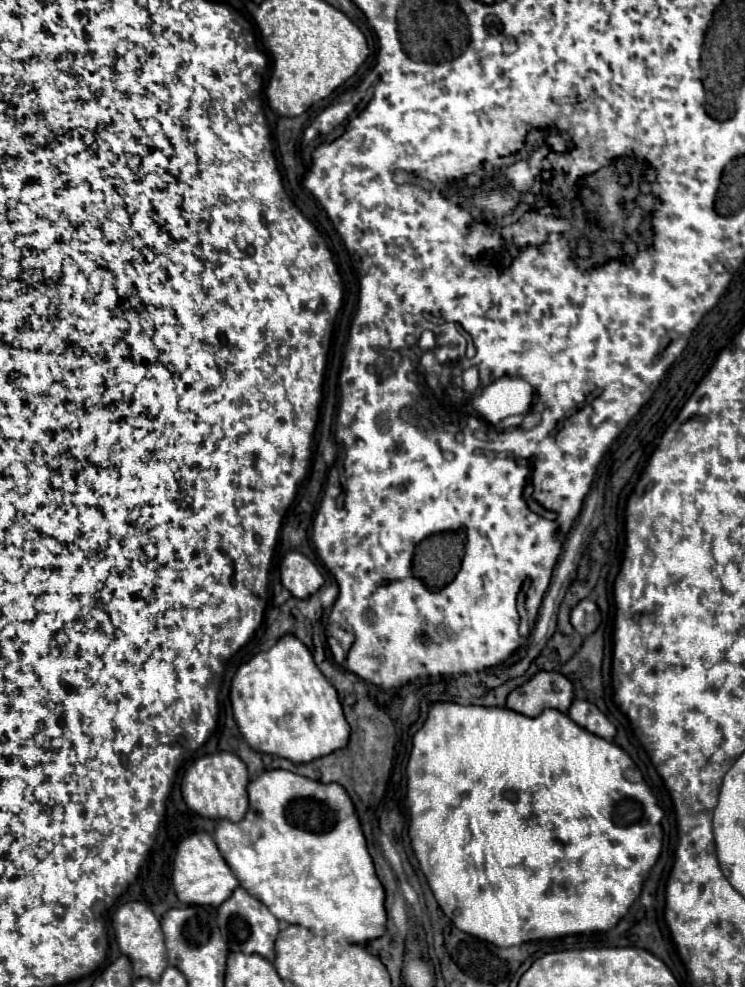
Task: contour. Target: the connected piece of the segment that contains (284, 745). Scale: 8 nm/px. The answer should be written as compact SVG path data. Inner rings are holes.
M292 634L282 636L270 650L256 654L238 668L230 686L230 700L240 734L256 752L304 764L348 744L350 726L334 686L318 670L310 650Z

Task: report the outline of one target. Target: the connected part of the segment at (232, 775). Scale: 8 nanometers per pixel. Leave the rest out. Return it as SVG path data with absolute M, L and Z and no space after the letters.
M218 752L198 758L182 778L182 798L190 810L204 818L226 818L240 822L248 810L248 772L244 762L232 752Z

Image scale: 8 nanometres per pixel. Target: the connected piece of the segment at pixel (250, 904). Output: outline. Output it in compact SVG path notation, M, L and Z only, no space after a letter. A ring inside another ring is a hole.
M236 888L234 894L218 908L218 926L222 932L224 942L232 952L244 952L244 954L260 954L268 962L274 960L274 942L280 932L280 922L270 914L270 910L250 896L244 888Z

